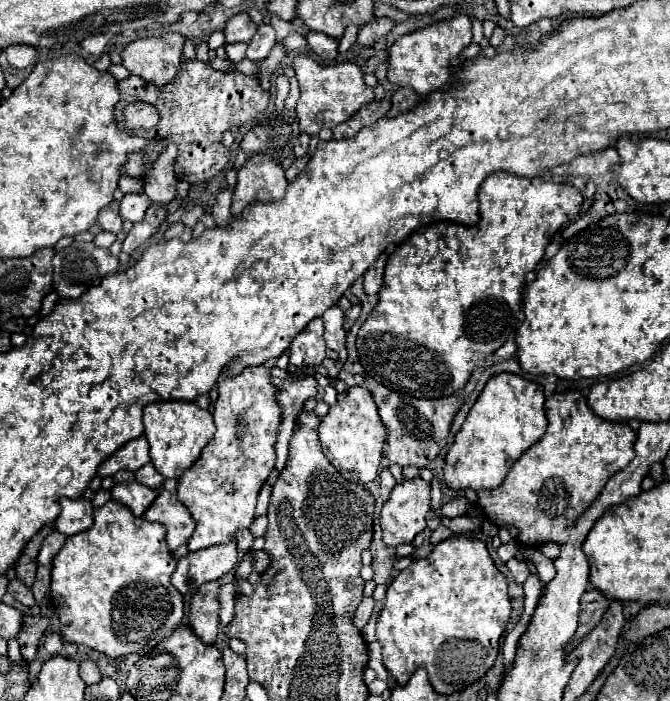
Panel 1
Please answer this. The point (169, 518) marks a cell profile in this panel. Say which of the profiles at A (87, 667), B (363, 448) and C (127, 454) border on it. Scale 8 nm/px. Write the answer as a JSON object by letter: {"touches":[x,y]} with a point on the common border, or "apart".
{"A":"apart","B":"apart","C":"apart"}

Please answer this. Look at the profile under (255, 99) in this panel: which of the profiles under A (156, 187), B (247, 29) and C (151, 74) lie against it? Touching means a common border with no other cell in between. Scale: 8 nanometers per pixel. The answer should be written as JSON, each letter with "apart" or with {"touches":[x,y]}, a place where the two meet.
{"A":{"touches":[175,158]},"B":"apart","C":{"touches":[155,85]}}

